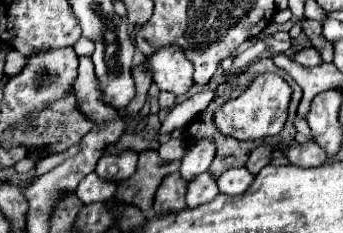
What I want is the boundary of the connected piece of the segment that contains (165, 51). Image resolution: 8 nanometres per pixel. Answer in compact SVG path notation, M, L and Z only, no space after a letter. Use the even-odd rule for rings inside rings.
M162 48L150 58L154 82L160 90L176 96L186 94L192 88L192 62L180 52L180 48Z

